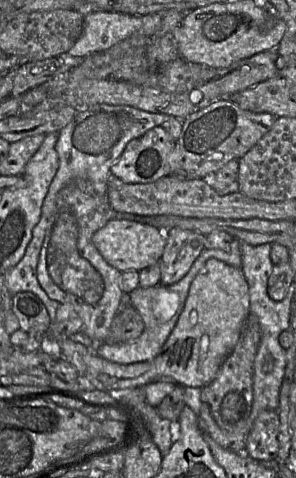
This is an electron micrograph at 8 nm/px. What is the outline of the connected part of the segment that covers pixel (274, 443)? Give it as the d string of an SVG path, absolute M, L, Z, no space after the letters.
M277 410L260 412L247 437L245 454L258 461L275 459L279 450L279 427Z

